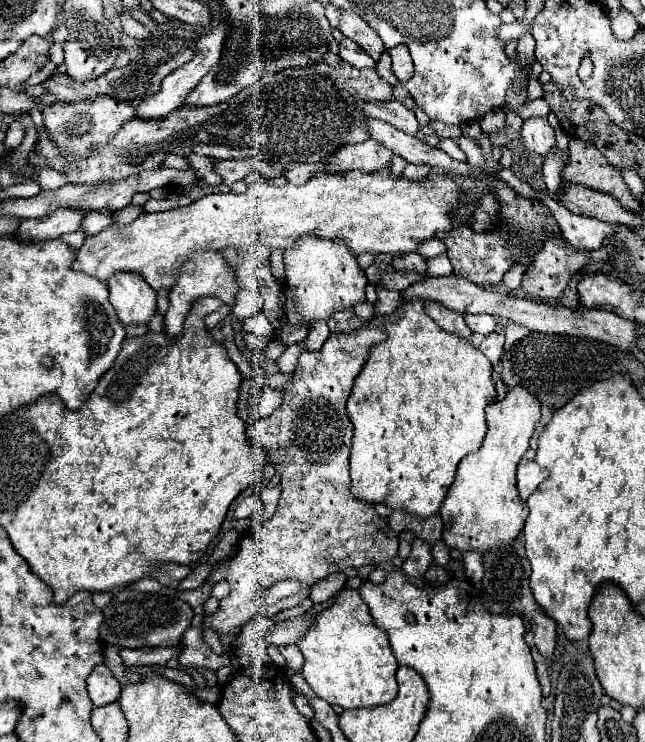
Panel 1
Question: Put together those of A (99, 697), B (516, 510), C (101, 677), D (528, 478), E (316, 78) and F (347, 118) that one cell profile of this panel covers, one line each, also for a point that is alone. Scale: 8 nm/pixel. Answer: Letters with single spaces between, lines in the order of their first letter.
A C
B
D
E F

